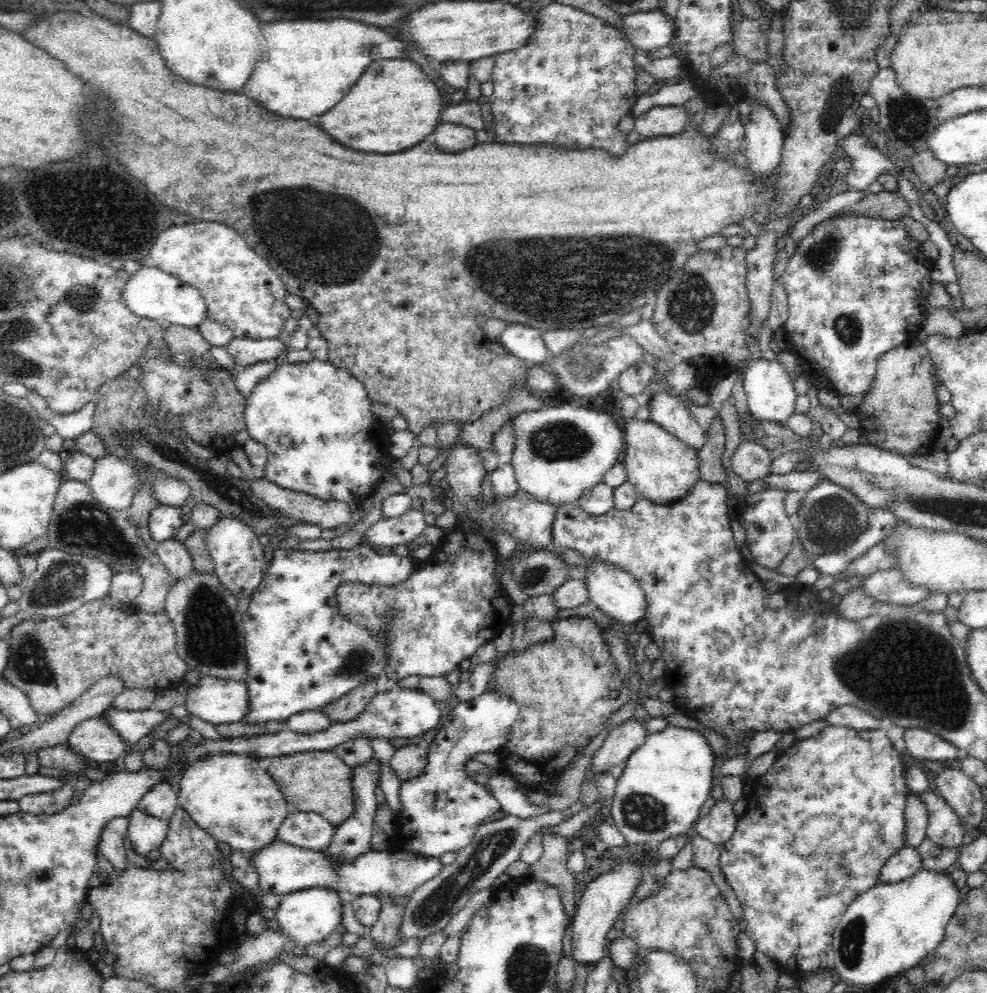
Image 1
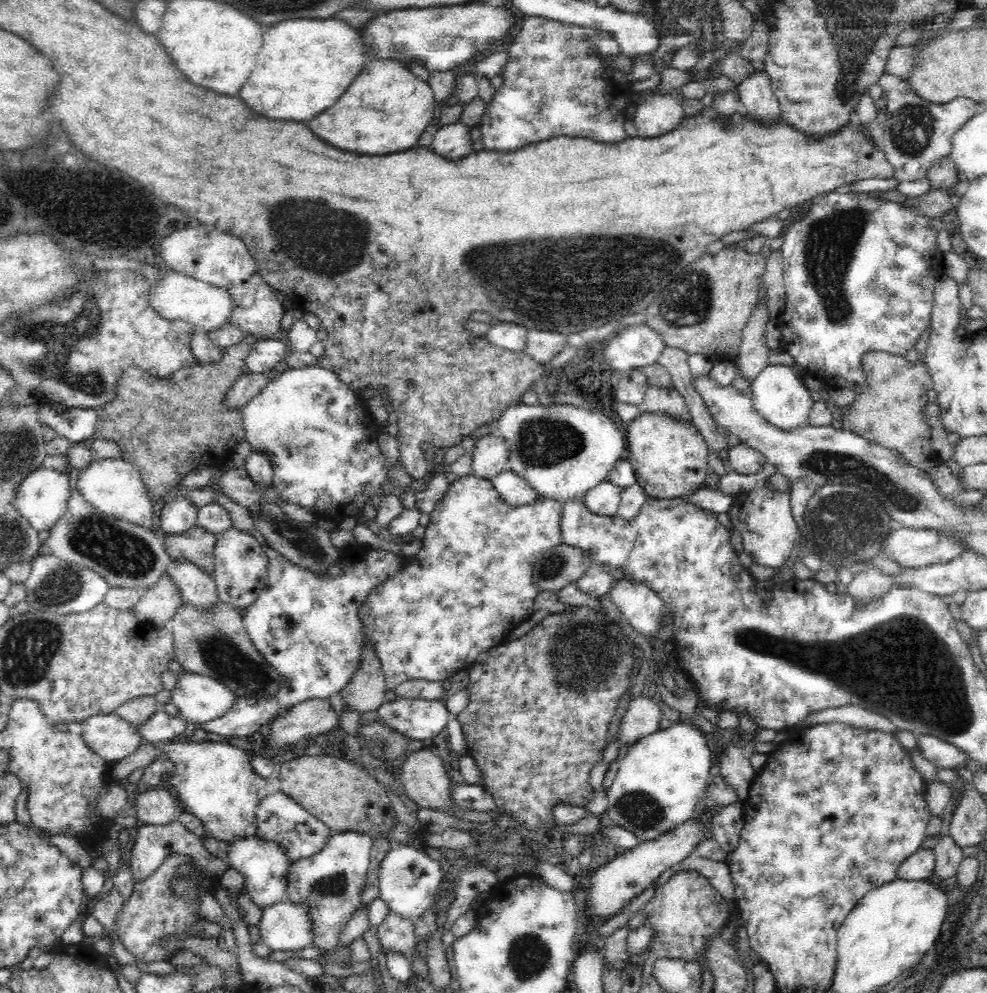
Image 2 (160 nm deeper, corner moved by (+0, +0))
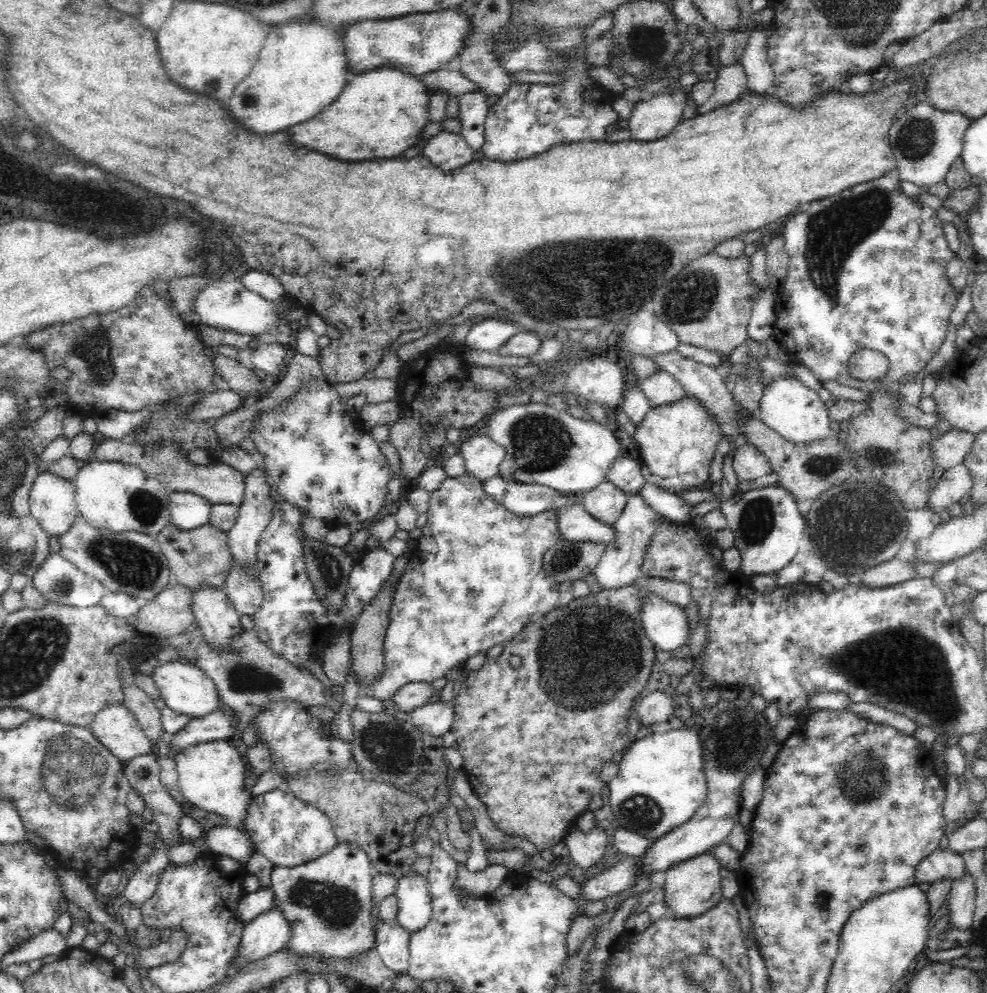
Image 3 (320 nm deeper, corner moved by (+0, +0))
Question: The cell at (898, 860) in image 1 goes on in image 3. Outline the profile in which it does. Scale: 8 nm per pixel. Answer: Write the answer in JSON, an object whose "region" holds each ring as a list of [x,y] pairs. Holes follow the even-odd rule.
{"region":[[[936,849],[919,865],[916,870],[916,879],[918,882],[929,882],[930,885],[942,879],[952,881],[953,884],[954,881],[962,879],[964,876],[970,876],[962,855],[953,853],[950,849]]]}

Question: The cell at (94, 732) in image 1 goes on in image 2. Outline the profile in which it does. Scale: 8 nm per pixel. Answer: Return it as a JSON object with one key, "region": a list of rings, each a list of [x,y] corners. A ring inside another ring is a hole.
{"region":[[[116,712],[89,716],[83,724],[82,739],[108,764],[123,760],[148,743],[139,730]]]}

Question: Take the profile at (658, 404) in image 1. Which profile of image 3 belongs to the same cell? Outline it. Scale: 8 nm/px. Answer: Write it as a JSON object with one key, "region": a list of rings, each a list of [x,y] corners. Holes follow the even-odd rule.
{"region":[[[660,368],[652,376],[642,380],[639,389],[646,396],[651,408],[671,404],[686,396],[677,378]]]}

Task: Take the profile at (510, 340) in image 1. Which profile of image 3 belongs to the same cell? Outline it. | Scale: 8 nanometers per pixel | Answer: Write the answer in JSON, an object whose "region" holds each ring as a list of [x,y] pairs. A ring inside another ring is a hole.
{"region":[[[485,317],[475,320],[468,332],[465,344],[476,350],[496,353],[508,338],[517,334],[520,328],[514,323],[498,317]]]}

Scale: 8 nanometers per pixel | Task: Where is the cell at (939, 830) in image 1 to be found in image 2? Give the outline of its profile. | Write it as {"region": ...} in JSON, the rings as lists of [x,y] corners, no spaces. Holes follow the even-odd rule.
{"region":[[[949,835],[943,836],[933,851],[936,857],[933,880],[938,885],[950,883],[964,859],[962,849],[956,845],[954,839]]]}

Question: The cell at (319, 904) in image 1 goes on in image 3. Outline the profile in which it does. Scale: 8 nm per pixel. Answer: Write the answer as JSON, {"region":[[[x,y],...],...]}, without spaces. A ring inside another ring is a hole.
{"region":[[[270,909],[245,923],[234,958],[228,964],[228,974],[265,956],[282,950],[290,938],[290,925],[278,909]]]}

